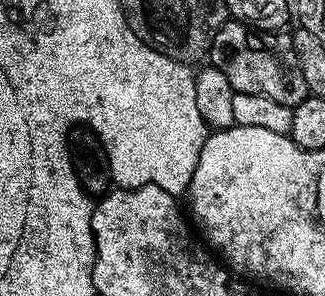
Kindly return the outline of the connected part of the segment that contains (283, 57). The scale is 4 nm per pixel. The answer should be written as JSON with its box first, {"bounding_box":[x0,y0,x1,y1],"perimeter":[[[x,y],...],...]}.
{"bounding_box":[208,21,308,108],"perimeter":[[[228,21],[212,41],[208,63],[220,69],[228,77],[228,85],[240,94],[259,94],[290,108],[299,107],[308,97],[304,73],[300,73],[300,61],[296,61],[294,40],[289,34],[256,31]]]}

